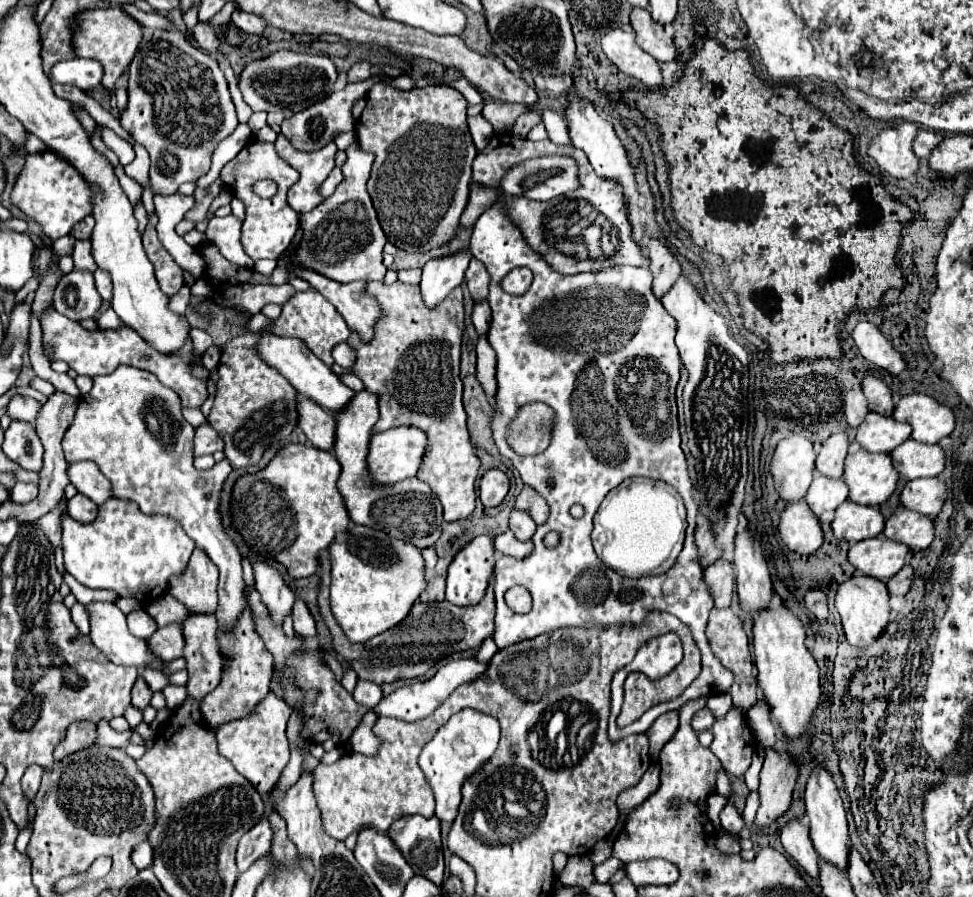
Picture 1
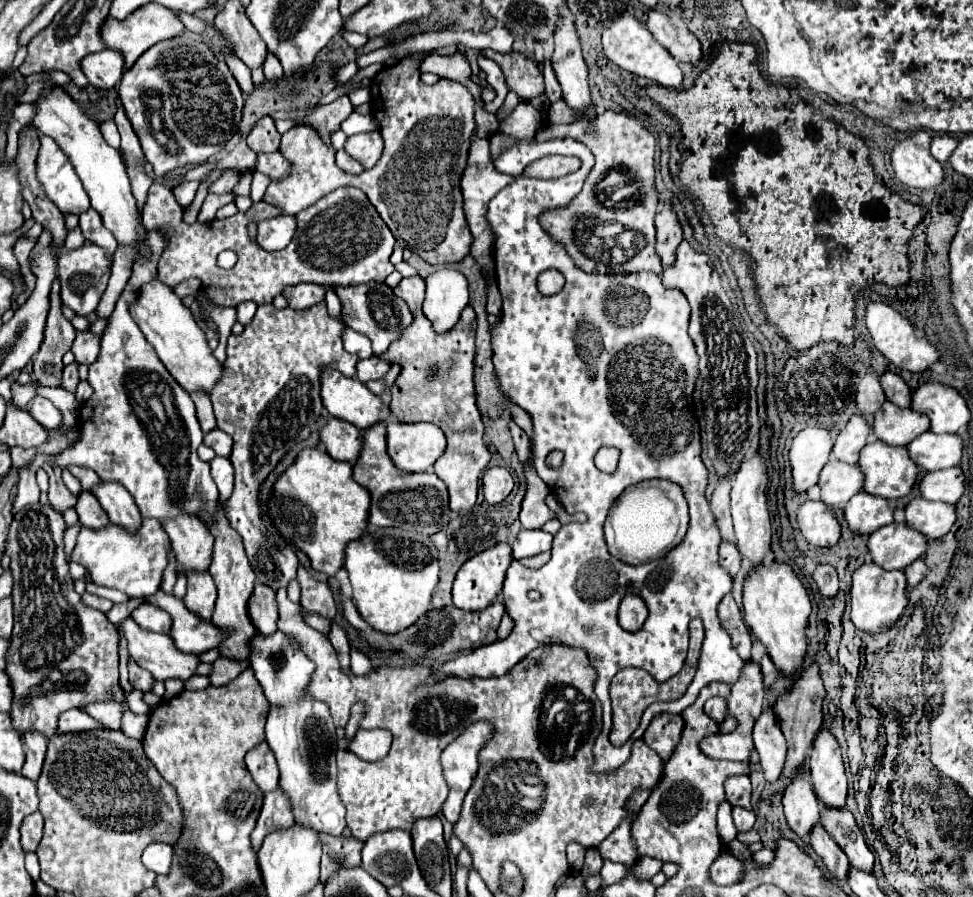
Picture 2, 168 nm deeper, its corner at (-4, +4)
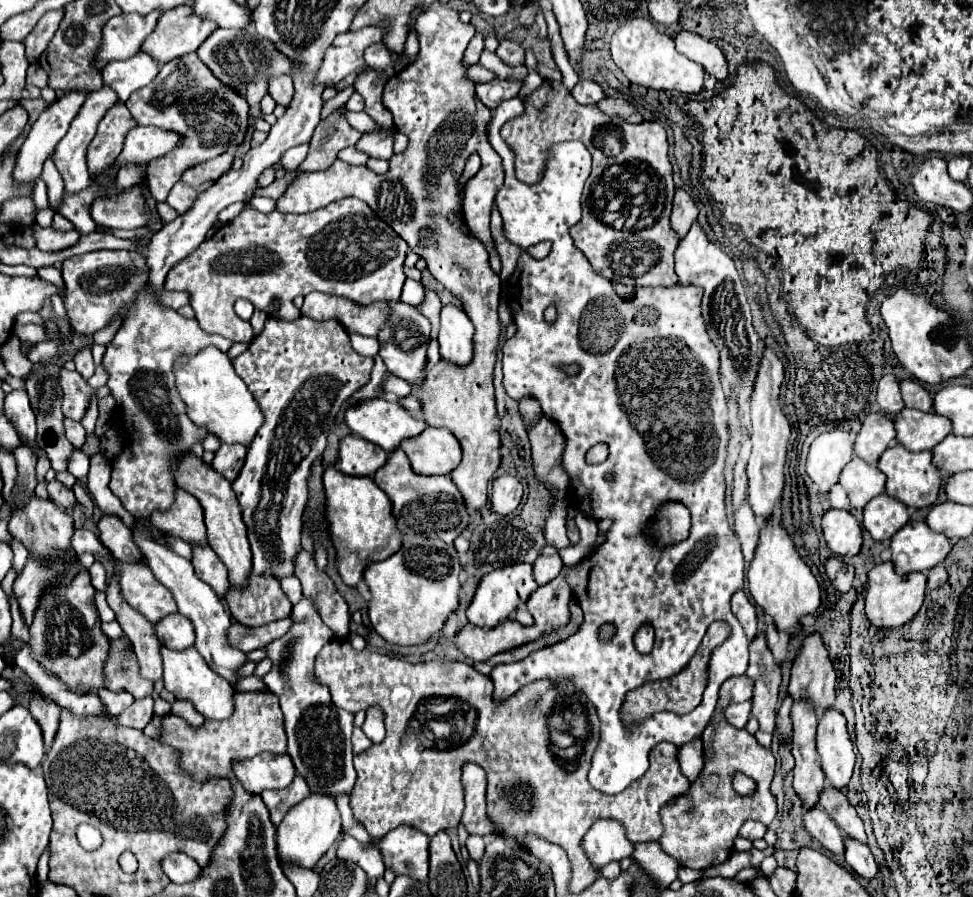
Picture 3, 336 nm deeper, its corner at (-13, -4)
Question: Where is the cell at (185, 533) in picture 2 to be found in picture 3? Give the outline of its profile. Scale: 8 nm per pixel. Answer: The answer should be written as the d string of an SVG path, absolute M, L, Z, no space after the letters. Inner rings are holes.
M179 490L179 496L175 496L173 508L151 516L151 524L163 534L181 538L191 546L209 546L203 508L199 500L185 490Z

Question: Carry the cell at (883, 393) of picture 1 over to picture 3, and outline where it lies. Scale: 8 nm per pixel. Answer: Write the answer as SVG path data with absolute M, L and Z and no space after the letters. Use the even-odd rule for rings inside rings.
M901 380L901 396L907 408L915 408L921 412L931 412L933 410L933 398L931 394L917 382L911 380Z

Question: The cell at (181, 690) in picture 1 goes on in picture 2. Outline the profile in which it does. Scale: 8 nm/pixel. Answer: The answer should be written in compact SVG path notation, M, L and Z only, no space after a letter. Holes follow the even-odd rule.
M195 675L184 683L184 690L201 690L210 685L208 676Z

